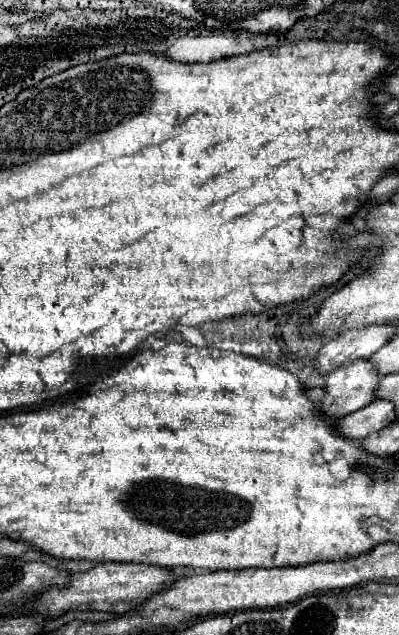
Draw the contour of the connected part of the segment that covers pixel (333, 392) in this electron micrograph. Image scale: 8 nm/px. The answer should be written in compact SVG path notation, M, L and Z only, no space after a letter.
M356 360L332 370L324 384L326 396L320 402L320 410L334 418L342 418L368 406L376 400L378 380L380 372L368 360Z

